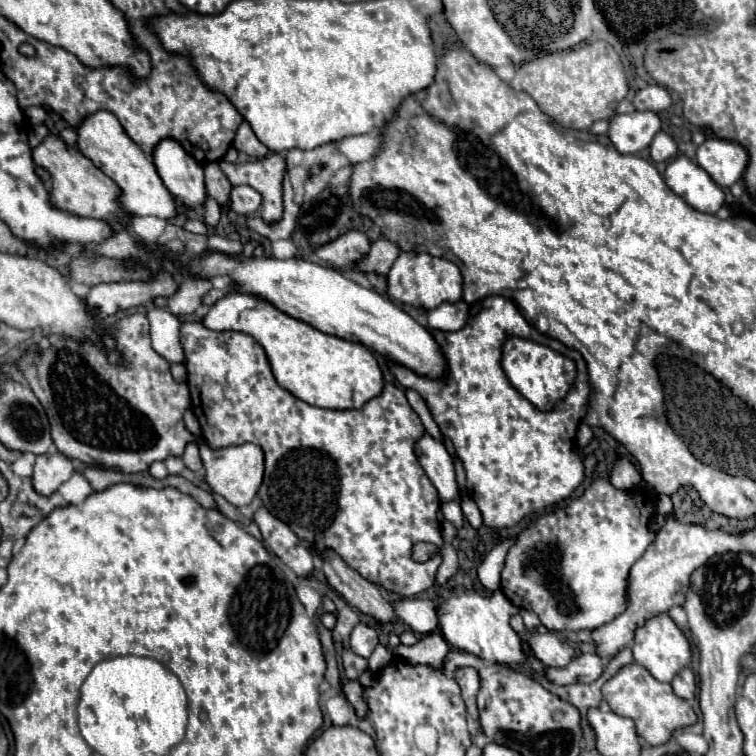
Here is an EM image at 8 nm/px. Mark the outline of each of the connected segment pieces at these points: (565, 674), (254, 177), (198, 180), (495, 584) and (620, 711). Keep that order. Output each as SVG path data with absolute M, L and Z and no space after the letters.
M581 653L565 667L545 667L543 675L555 685L593 683L603 673L603 667L603 659L599 659L595 653Z
M281 153L267 155L259 161L249 163L225 163L221 161L223 173L229 177L231 185L249 185L263 197L263 207L259 211L259 217L273 225L283 215L283 175L285 175L285 157Z
M161 139L153 149L153 163L165 187L187 207L203 205L205 181L203 167L183 151L175 139Z
M515 539L501 541L483 559L483 563L477 569L477 575L479 575L479 581L481 581L483 587L487 587L491 591L499 589L499 575L501 575L501 569L503 569L503 559L505 559L505 555L507 555L507 551L513 543L515 543Z
M629 663L621 667L609 681L605 681L603 699L609 703L613 713L633 719L637 735L643 737L651 745L669 741L675 729L693 725L697 721L697 715L693 713L691 705L685 699L679 699L671 691L671 685L651 677L651 673L639 663Z

